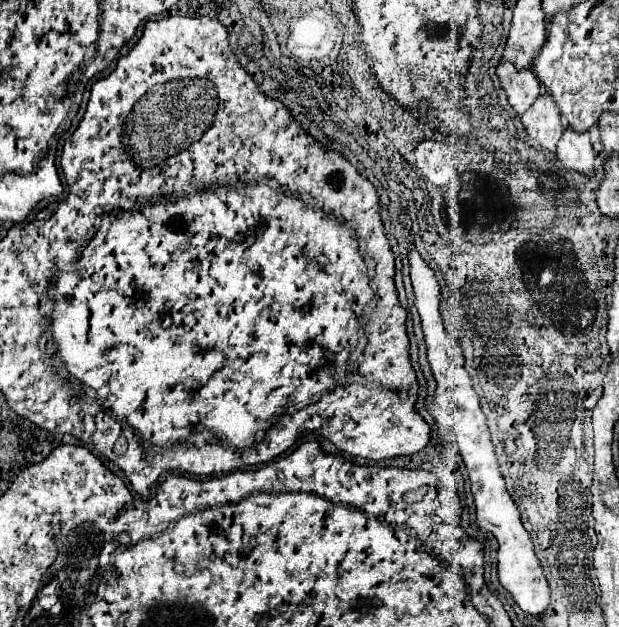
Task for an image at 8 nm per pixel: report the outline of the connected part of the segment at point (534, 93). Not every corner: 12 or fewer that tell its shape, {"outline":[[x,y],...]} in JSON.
{"outline":[[497,67],[511,107],[521,115],[543,93],[531,67]]}

